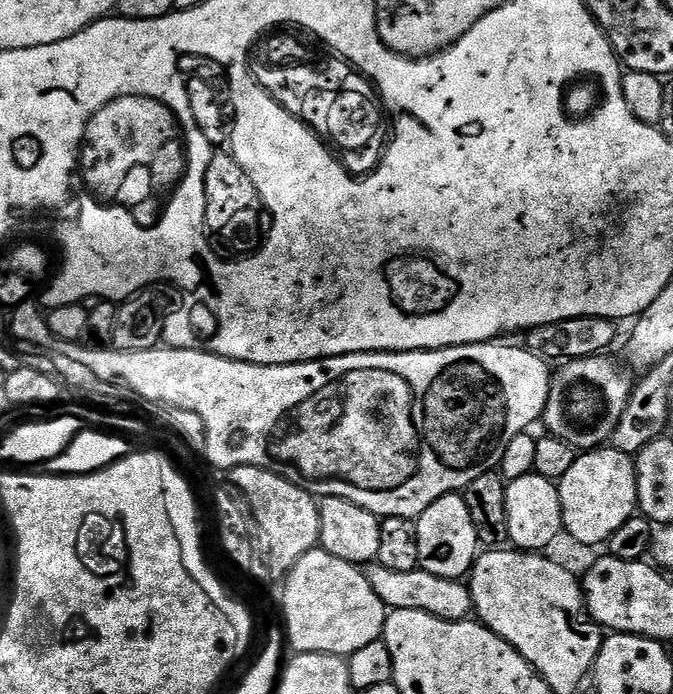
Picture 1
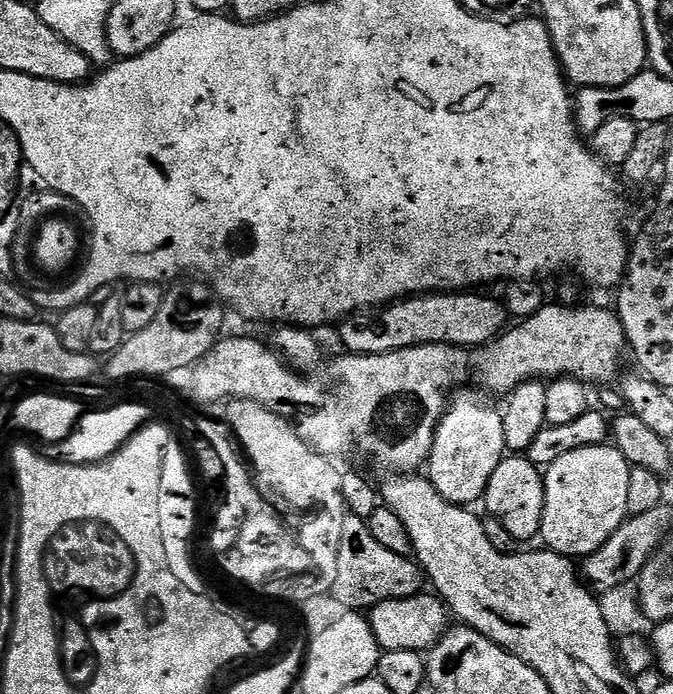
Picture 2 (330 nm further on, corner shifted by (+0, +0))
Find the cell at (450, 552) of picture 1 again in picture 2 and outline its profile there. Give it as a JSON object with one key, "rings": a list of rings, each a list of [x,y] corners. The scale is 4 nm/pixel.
{"rings":[[[475,391],[451,397],[444,415],[440,417],[440,423],[436,425],[426,465],[427,479],[432,481],[438,494],[442,494],[442,498],[446,498],[451,504],[461,506],[472,506],[475,500],[477,503],[483,497],[490,482],[490,474],[498,470],[506,455],[501,409],[495,408],[487,400],[487,395]]]}

